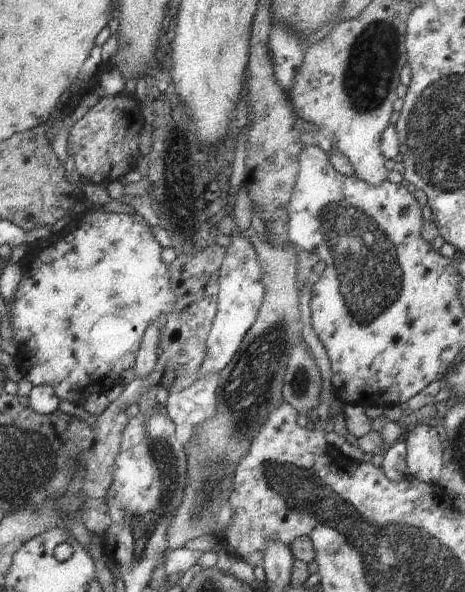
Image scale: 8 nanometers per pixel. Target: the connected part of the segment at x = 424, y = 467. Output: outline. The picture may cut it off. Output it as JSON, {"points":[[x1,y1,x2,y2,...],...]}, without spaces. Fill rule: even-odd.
{"points":[[421,422,411,430,406,430,403,436,410,476,422,482,440,484,443,458,437,431]]}

